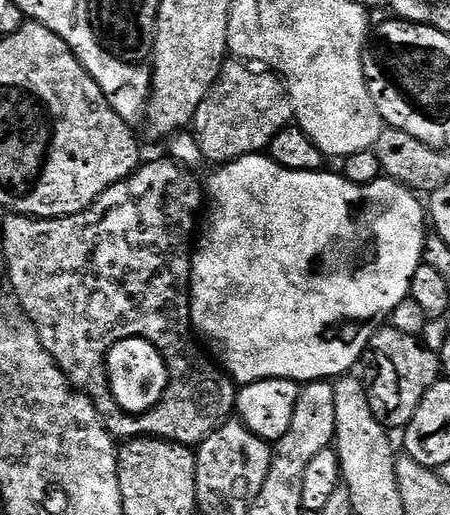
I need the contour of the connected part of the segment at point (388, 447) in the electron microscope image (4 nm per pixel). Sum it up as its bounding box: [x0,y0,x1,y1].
[334,377,398,490]

